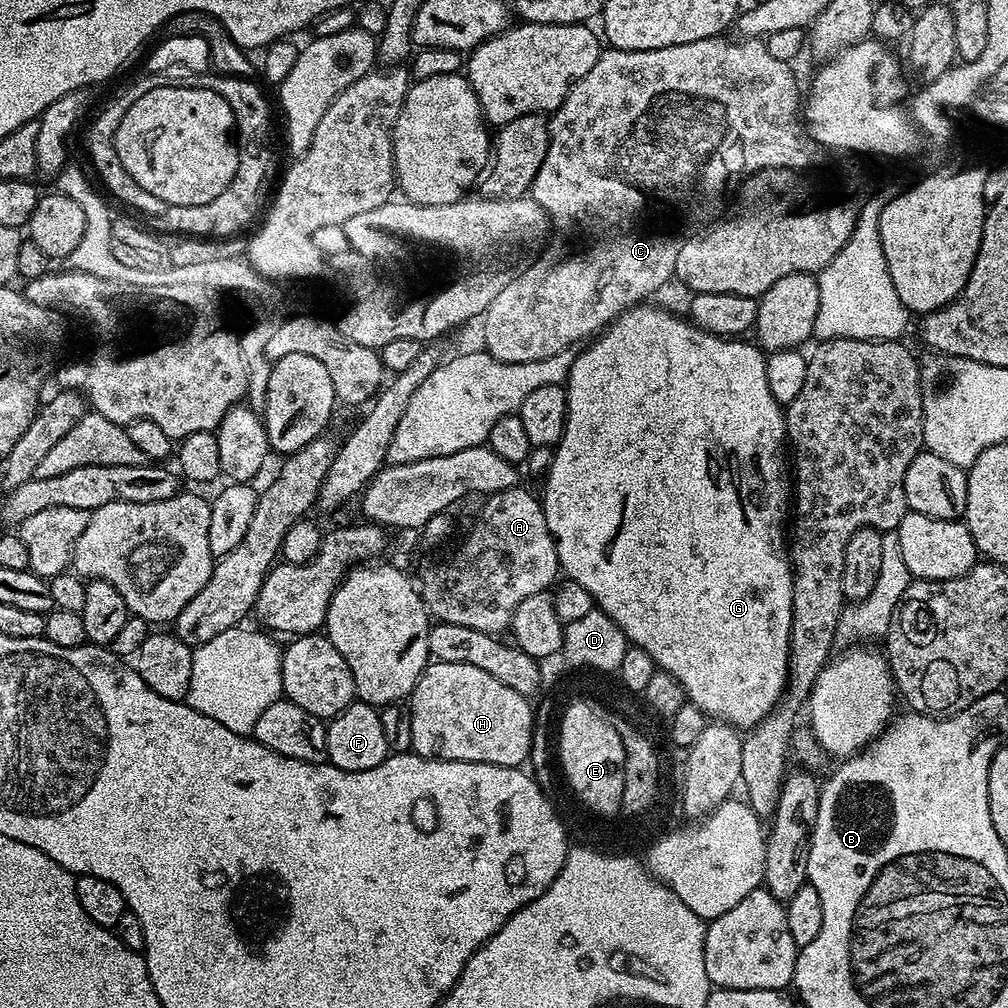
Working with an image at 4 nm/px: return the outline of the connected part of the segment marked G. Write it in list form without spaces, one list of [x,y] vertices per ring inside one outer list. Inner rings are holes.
[[[644,302],[634,308],[627,308],[622,315],[616,317],[607,328],[603,329],[587,345],[588,349],[577,351],[576,361],[568,375],[566,391],[568,393],[568,417],[566,426],[559,444],[555,445],[556,453],[554,462],[550,466],[547,476],[543,477],[544,496],[544,517],[550,534],[556,539],[556,553],[560,559],[560,572],[567,579],[578,582],[586,594],[593,598],[595,607],[615,622],[624,632],[629,645],[644,648],[650,658],[654,658],[657,669],[668,672],[684,688],[685,697],[691,703],[697,704],[703,712],[717,721],[727,722],[737,730],[749,730],[775,708],[784,688],[787,686],[788,678],[788,643],[790,642],[790,622],[792,621],[792,565],[790,563],[790,552],[786,547],[786,528],[784,532],[784,519],[790,516],[790,456],[786,451],[786,412],[776,401],[774,394],[770,394],[770,386],[766,383],[766,356],[755,343],[747,344],[744,338],[729,338],[726,336],[715,336],[712,332],[704,332],[692,323],[691,319],[675,316],[664,308],[655,308],[652,302]]]

